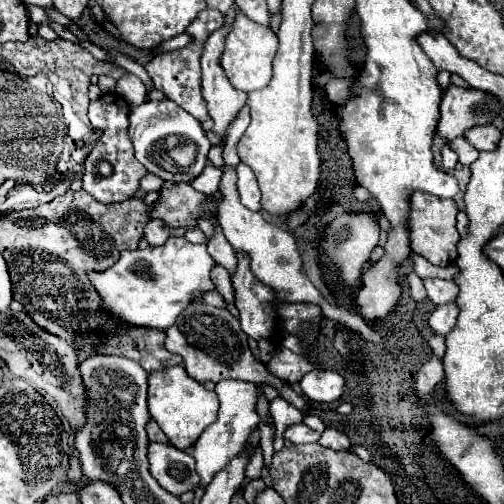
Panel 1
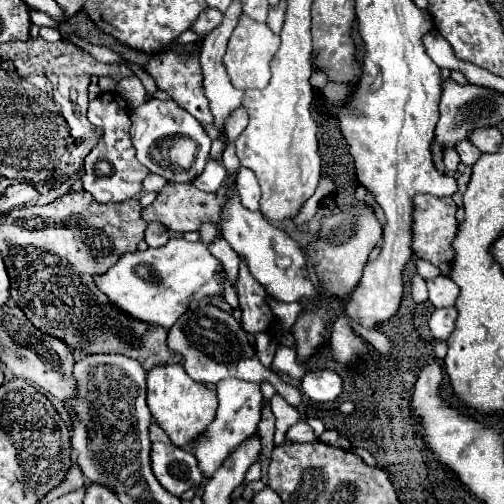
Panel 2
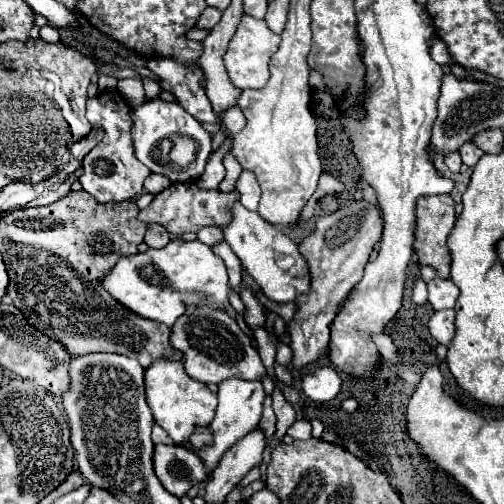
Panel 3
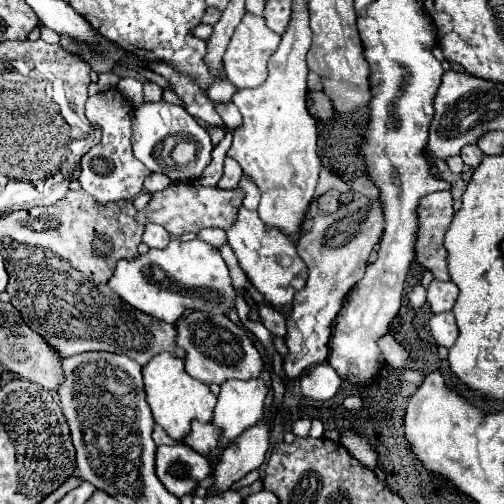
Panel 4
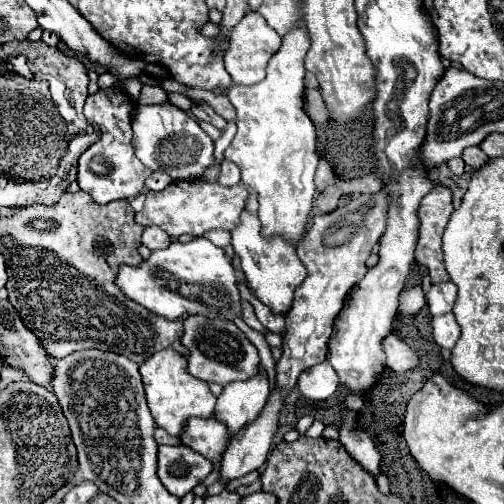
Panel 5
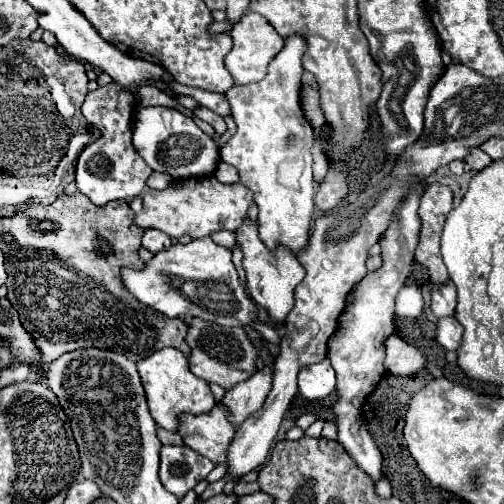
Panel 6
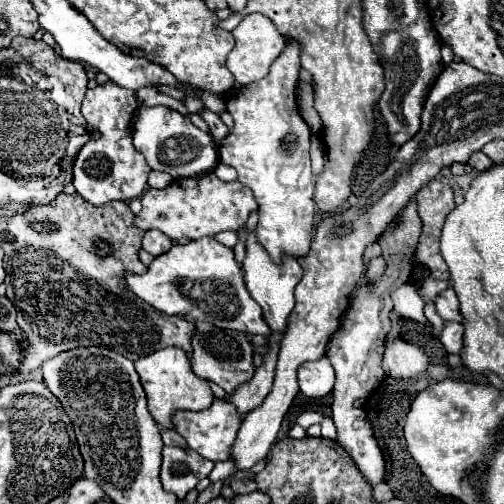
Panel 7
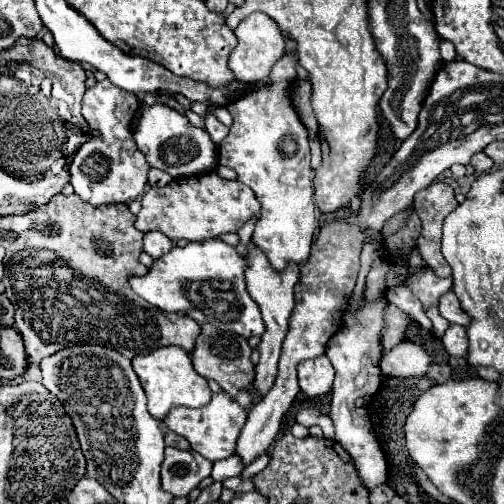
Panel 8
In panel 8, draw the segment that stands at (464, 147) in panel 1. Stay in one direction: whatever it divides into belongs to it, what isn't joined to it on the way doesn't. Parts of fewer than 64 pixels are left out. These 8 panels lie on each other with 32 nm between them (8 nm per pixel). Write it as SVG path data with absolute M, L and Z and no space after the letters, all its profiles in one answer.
M478 152L478 154L474 154L474 156L470 158L470 166L472 166L476 172L484 174L484 172L488 172L488 170L494 168L494 162L492 162L484 152Z

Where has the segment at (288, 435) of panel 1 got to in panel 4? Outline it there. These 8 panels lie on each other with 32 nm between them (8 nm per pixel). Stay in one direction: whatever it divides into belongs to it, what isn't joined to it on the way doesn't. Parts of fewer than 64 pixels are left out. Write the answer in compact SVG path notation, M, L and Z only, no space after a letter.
M300 418L292 426L292 434L296 434L298 438L306 438L308 436L309 430L311 428L311 419Z

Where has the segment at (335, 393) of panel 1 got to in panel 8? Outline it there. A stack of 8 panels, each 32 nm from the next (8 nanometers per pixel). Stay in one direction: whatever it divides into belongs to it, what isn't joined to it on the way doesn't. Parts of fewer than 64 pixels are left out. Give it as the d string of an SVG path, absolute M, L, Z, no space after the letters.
M318 356L316 360L304 360L298 368L298 382L300 390L310 396L324 396L332 390L334 382L334 368L328 360L328 356Z

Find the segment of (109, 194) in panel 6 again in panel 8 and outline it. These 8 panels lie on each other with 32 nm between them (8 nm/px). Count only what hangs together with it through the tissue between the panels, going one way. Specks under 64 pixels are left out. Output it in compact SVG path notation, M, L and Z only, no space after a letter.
M110 80L96 82L94 88L86 90L82 102L82 116L92 130L100 132L100 136L90 138L86 144L82 144L70 164L70 184L84 202L92 206L112 202L128 204L130 200L136 200L144 194L150 166L132 138L132 120L138 108L140 102L136 94L116 88Z

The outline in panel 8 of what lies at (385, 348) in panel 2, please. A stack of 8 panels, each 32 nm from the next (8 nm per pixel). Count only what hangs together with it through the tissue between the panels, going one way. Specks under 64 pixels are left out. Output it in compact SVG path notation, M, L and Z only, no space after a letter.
M400 342L382 356L382 372L392 378L410 378L426 374L430 356L426 350L412 342Z

